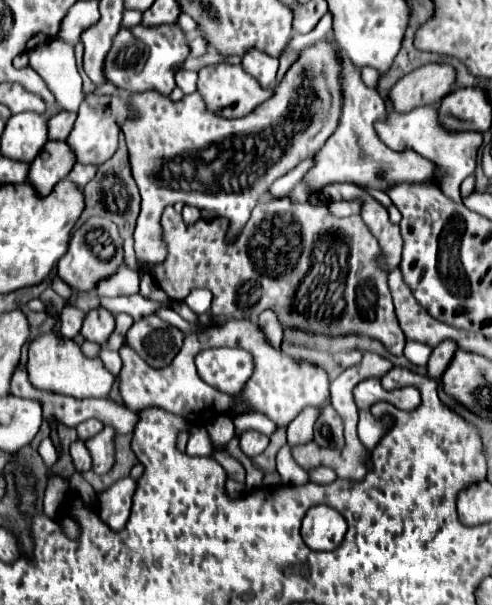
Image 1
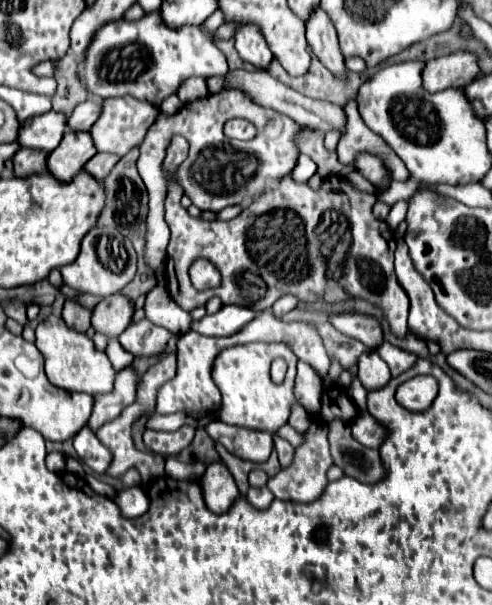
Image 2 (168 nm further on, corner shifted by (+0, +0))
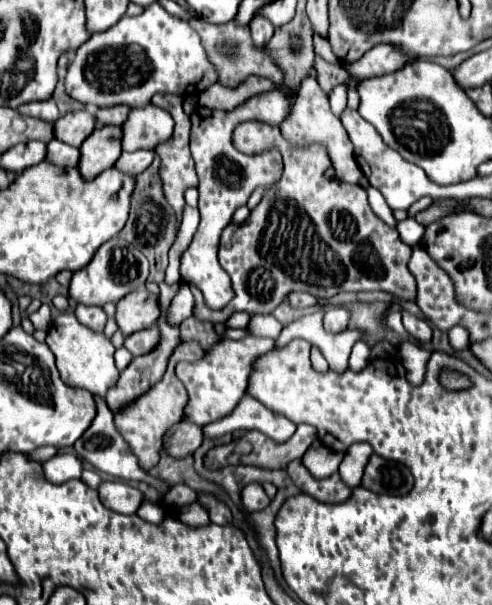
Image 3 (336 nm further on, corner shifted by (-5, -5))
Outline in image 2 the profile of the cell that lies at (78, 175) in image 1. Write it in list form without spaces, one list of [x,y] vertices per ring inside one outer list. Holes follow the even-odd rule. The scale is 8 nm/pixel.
[[[95,154],[95,156],[85,164],[85,172],[87,172],[89,176],[93,176],[95,180],[103,180],[103,176],[107,176],[107,172],[111,172],[111,168],[115,166],[115,160],[119,160],[119,156]]]

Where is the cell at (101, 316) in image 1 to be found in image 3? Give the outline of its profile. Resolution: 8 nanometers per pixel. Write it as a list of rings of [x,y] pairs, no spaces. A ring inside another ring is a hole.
[[[142,289],[132,291],[116,303],[116,323],[124,335],[152,327],[160,317],[158,295]]]

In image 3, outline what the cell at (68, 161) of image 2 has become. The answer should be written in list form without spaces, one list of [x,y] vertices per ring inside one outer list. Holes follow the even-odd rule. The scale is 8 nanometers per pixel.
[[[98,125],[88,137],[88,141],[84,141],[80,151],[80,173],[86,179],[94,179],[104,169],[110,169],[122,155],[122,127]]]

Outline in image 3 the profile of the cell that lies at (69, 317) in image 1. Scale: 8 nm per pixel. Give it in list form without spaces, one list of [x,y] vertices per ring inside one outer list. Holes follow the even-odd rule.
[[[80,303],[76,307],[76,317],[80,323],[84,323],[96,331],[102,331],[106,325],[106,313],[102,307],[96,307],[96,305],[82,305]]]

